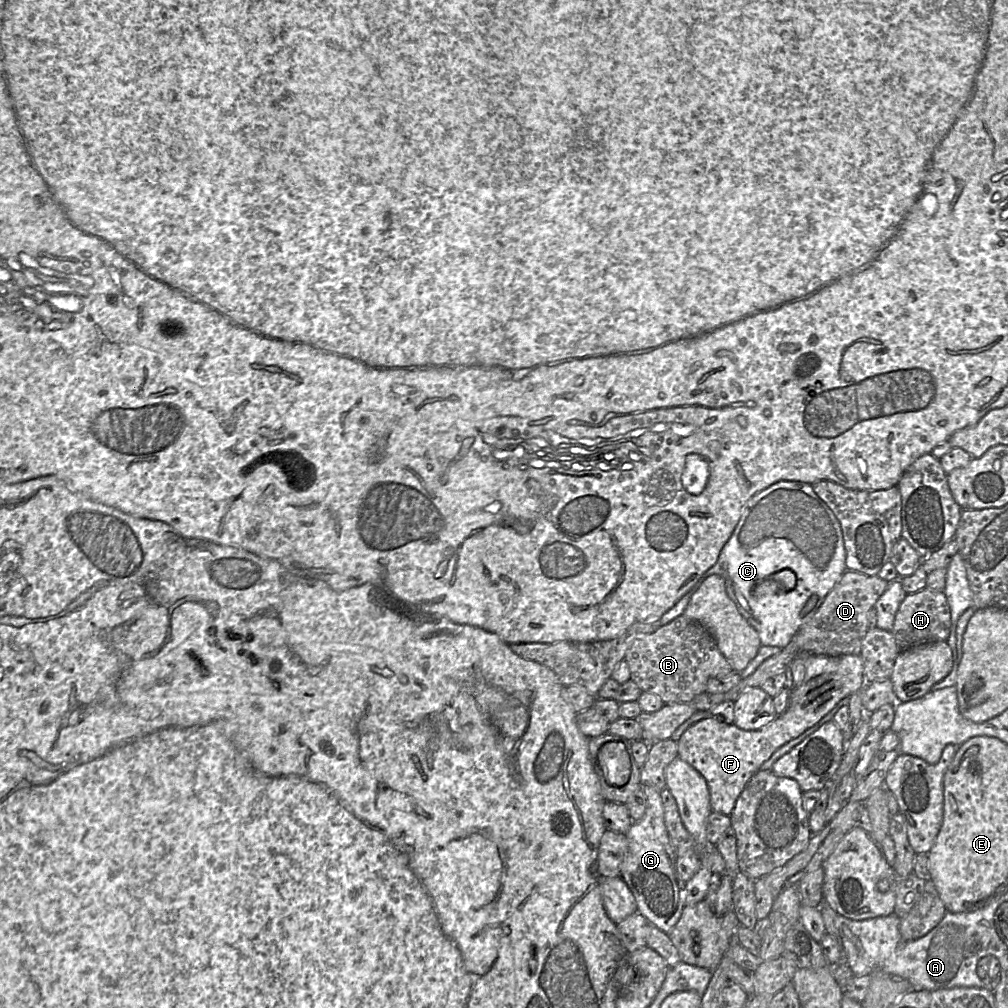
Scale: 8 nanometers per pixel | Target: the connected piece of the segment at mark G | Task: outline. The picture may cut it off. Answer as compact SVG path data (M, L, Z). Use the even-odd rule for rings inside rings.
M652 786L642 787L647 798L647 807L642 819L633 821L625 833L628 838L628 848L621 866L621 878L635 897L637 912L654 926L669 933L679 921L685 907L686 882L677 874L677 856L665 825L660 791Z

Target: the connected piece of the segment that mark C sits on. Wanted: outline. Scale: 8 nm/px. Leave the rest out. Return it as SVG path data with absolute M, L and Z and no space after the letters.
M778 481L756 493L746 502L717 562L659 620L663 626L681 616L701 582L708 576L718 574L724 578L727 594L738 611L758 632L761 644L783 649L801 625L815 614L846 570L846 551L841 525L832 510L813 491L811 484Z

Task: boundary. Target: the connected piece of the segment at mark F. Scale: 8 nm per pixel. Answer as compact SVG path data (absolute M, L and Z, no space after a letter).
M806 654L806 676L799 687L791 690L788 708L759 730L743 730L715 717L690 726L677 741L678 757L694 767L705 778L712 811L730 816L748 781L773 753L818 723L836 704L866 684L860 655L837 657Z

